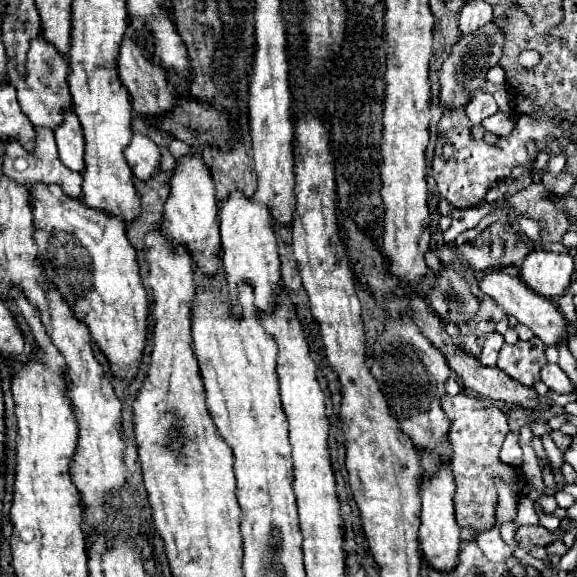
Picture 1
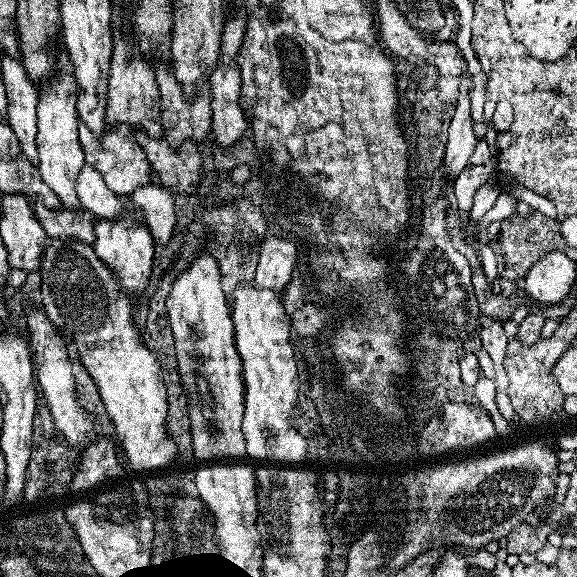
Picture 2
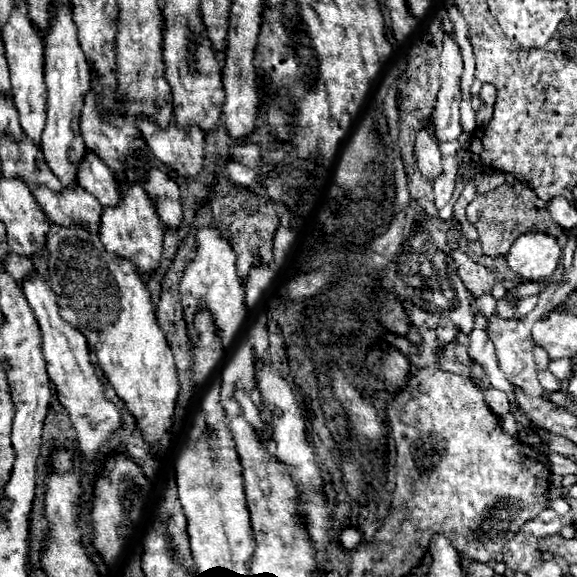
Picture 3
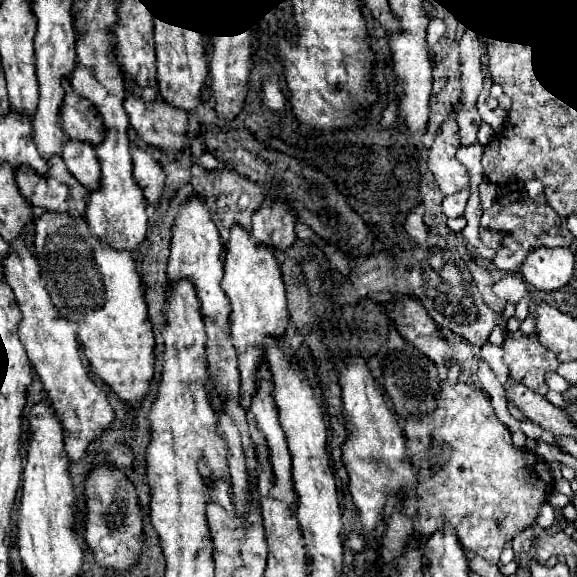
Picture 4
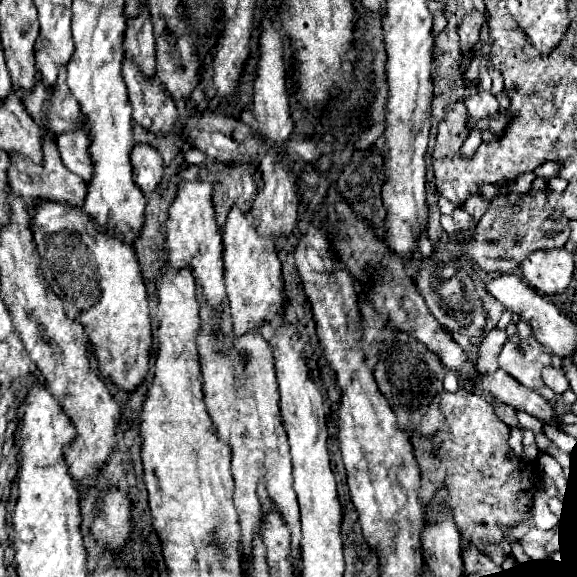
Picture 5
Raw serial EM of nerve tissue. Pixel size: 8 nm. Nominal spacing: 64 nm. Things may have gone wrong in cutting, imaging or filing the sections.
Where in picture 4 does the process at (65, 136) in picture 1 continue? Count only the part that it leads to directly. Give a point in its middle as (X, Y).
(78, 156)

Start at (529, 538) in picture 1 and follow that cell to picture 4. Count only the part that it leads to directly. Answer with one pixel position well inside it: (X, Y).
(551, 544)

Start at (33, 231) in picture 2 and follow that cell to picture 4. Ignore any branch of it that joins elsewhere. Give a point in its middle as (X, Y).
(6, 208)

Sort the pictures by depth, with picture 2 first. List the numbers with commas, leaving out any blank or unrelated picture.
2, 3, 4, 5, 1

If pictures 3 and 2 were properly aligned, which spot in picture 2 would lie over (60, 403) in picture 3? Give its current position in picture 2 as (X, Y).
(44, 406)

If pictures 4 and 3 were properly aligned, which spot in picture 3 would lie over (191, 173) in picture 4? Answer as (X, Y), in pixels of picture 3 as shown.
(204, 181)

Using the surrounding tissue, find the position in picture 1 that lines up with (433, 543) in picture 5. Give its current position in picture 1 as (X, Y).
(433, 543)

